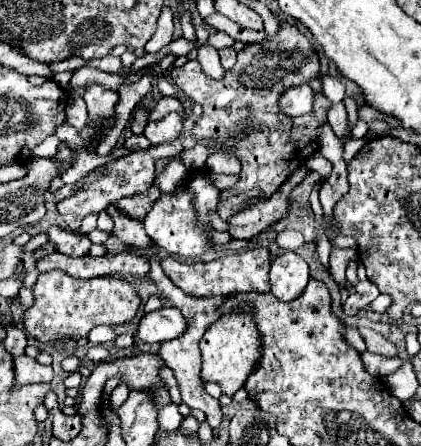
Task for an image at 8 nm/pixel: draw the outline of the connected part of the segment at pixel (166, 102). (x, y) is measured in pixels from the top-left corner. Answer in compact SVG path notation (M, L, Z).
M162 97L149 113L149 121L159 120L169 112L183 112L184 114L185 110L179 100L171 97Z

